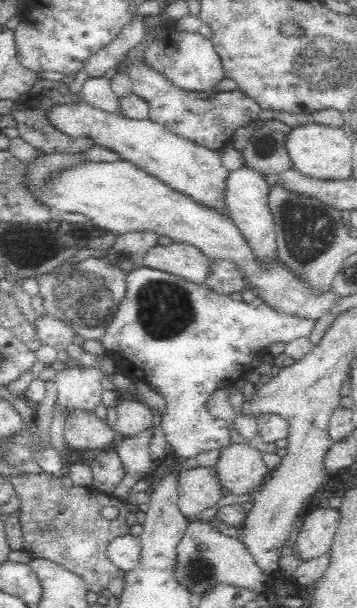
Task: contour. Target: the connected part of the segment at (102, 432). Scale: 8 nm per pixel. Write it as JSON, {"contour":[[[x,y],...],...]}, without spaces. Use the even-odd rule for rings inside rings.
{"contour":[[[72,408],[65,414],[64,442],[72,451],[75,449],[96,452],[112,444],[119,436],[115,428],[111,428],[106,421],[99,418],[94,409]]]}

